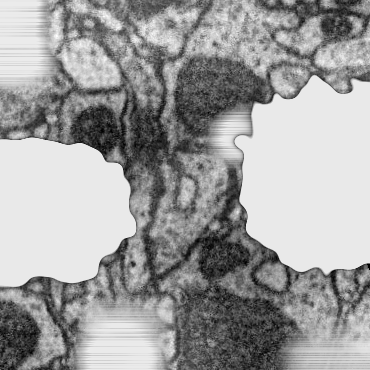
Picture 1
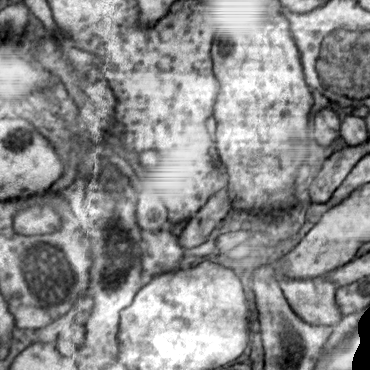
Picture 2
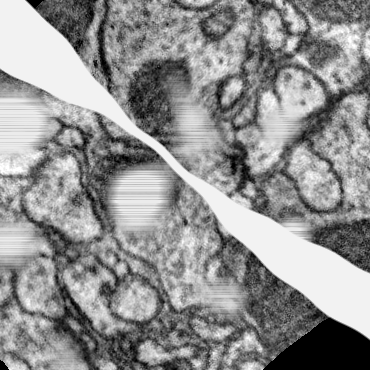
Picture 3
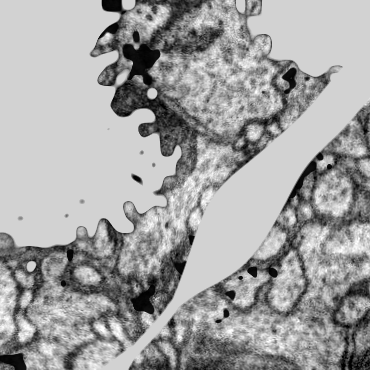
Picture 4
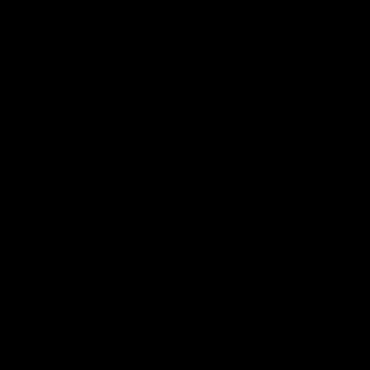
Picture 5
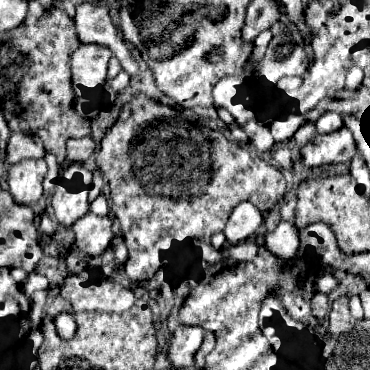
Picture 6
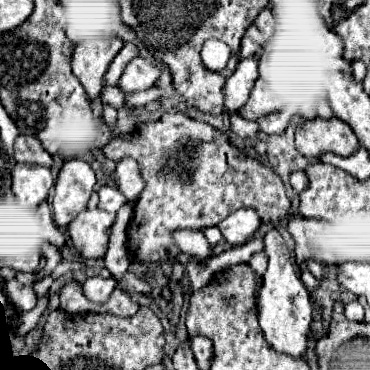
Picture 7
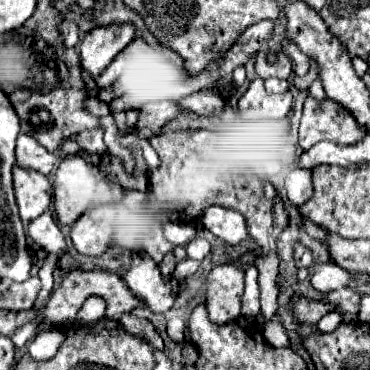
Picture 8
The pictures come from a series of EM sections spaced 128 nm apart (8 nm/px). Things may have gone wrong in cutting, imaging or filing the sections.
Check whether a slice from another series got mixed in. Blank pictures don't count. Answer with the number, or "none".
2

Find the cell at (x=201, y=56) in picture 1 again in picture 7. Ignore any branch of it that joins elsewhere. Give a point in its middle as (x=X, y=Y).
(x=150, y=4)

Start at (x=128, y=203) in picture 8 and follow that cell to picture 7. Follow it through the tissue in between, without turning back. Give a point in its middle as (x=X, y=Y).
(x=111, y=200)

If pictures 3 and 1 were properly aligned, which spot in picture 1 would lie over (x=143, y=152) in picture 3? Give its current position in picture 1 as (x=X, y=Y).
(x=175, y=132)

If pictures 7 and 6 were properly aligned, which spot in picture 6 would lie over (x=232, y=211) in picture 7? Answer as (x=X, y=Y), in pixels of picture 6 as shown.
(x=232, y=211)

